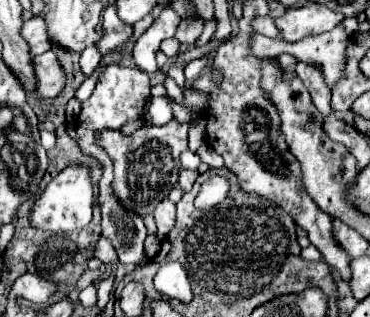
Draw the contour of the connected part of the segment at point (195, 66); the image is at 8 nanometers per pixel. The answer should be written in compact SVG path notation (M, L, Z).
M205 54L202 58L191 61L189 64L186 65L184 68L184 75L186 77L186 80L196 80L198 77L204 73L206 67L209 63L209 54Z

